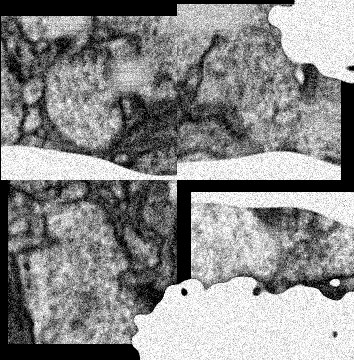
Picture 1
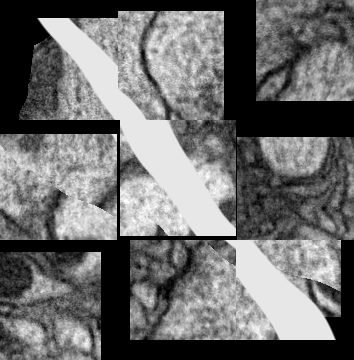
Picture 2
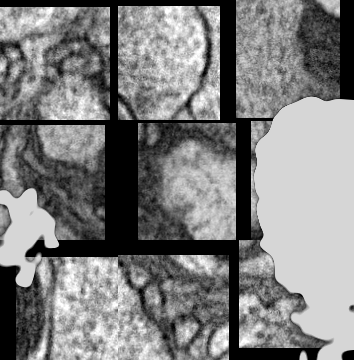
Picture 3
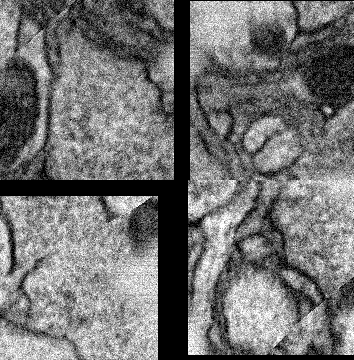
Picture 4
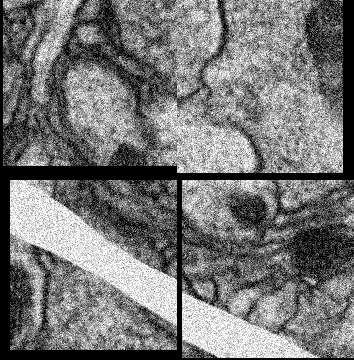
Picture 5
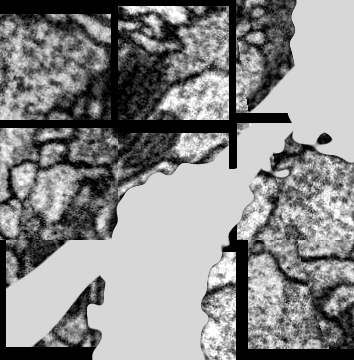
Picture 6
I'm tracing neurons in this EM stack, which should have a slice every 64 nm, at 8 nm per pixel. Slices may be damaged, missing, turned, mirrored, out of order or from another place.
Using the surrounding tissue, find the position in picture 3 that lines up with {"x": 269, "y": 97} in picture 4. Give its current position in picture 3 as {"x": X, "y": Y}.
{"x": 245, "y": 275}

